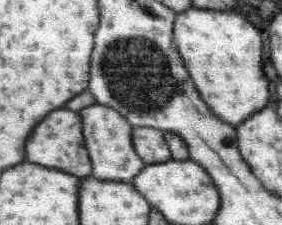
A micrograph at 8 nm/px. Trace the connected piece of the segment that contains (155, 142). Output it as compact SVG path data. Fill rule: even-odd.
M134 127L132 143L145 165L163 163L172 159L172 151L161 129Z

